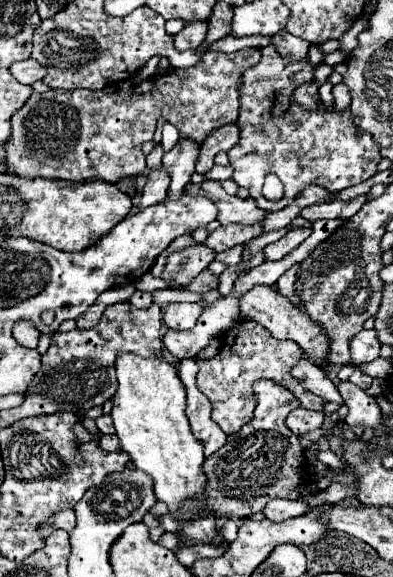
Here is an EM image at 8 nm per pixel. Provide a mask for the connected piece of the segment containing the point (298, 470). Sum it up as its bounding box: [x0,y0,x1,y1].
[203,380,307,544]

